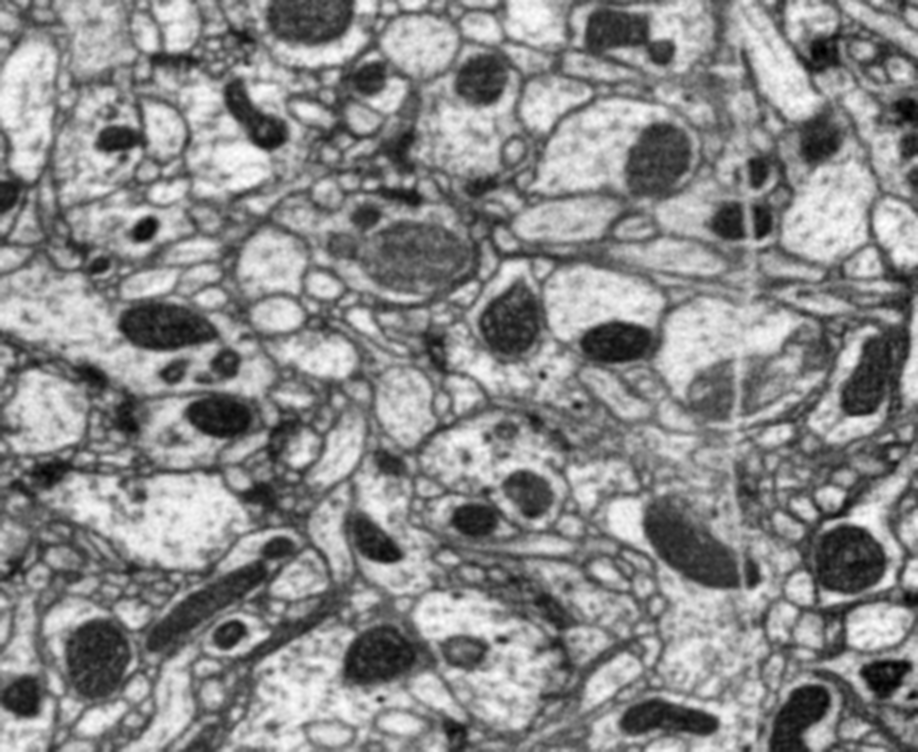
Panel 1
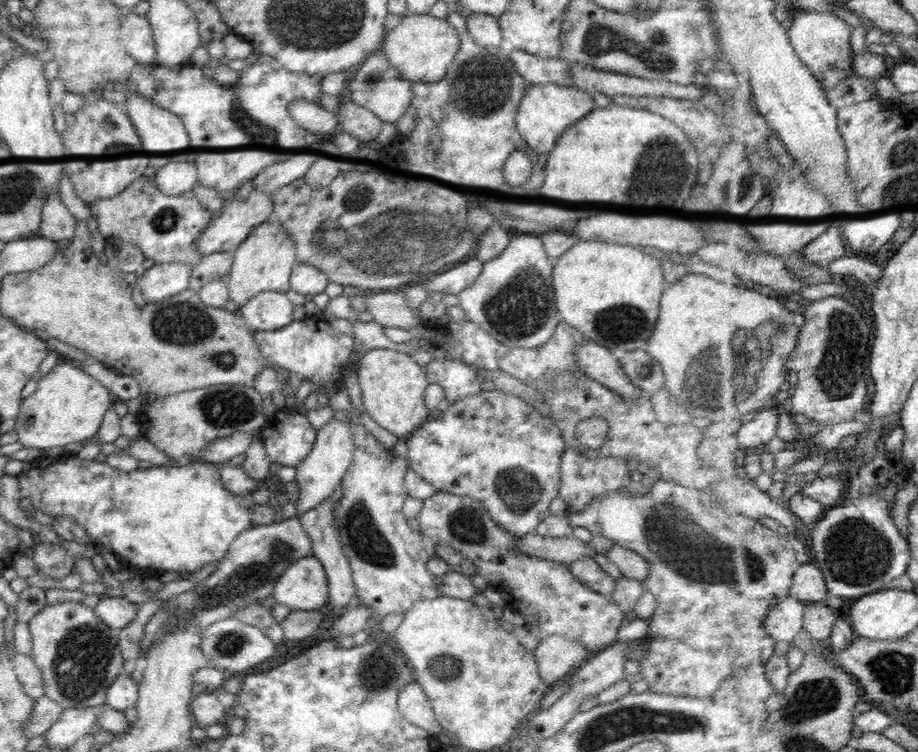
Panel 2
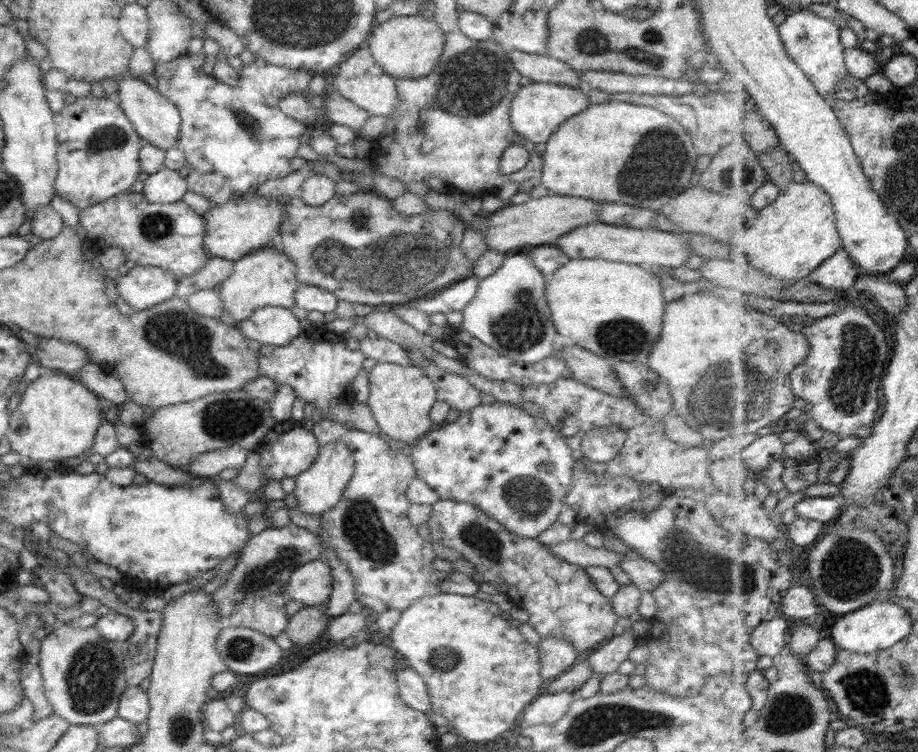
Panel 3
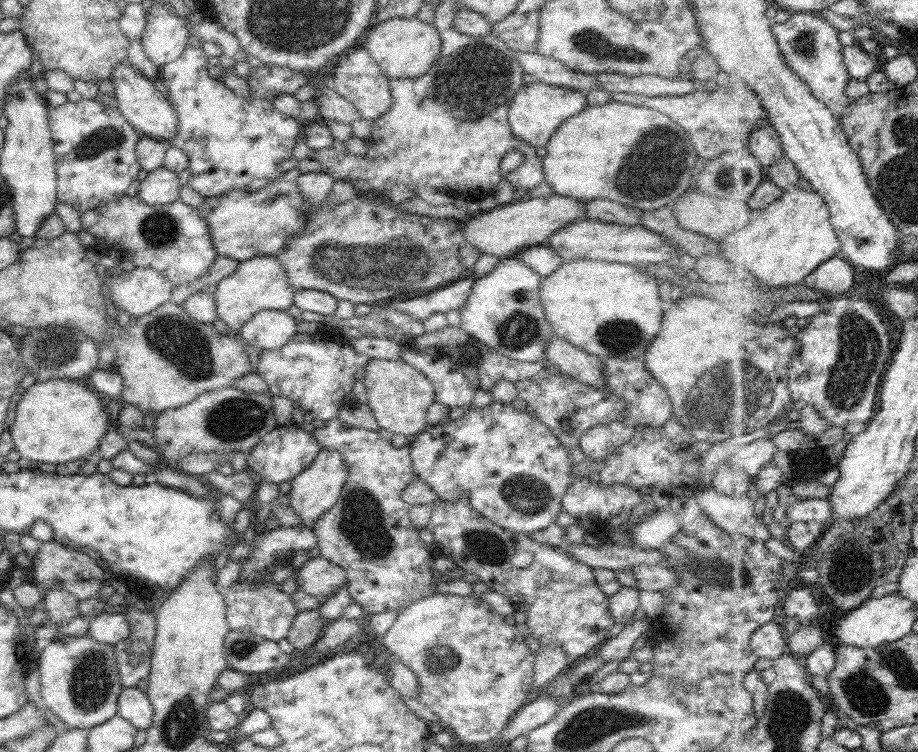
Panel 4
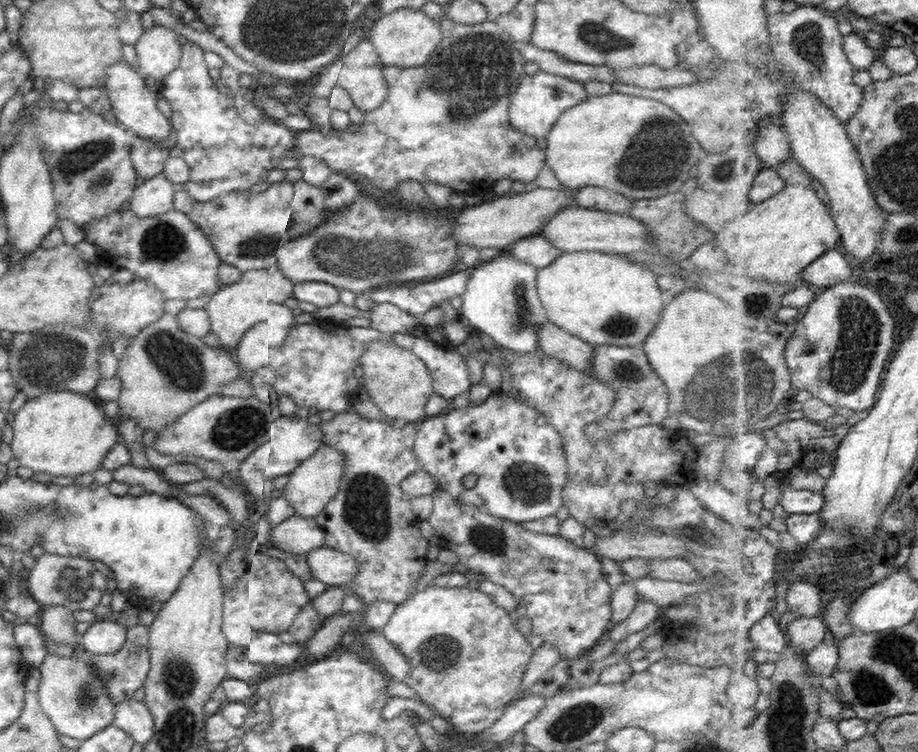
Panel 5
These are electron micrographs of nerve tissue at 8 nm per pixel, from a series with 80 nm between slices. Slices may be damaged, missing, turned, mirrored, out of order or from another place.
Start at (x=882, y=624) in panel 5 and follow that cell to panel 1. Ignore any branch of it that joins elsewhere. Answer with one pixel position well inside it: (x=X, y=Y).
(x=869, y=628)

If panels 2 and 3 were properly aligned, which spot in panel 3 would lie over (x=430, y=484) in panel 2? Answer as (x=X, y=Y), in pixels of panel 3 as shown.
(x=438, y=491)

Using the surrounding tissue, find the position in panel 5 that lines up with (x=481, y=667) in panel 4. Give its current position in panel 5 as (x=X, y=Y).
(x=483, y=658)

